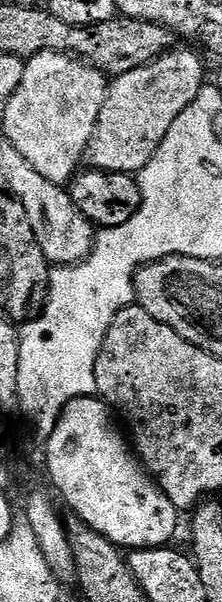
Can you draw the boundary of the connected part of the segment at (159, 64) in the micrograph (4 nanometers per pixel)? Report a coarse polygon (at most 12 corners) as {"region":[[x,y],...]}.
{"region":[[173,48],[112,77],[86,161],[139,175],[205,88]]}

